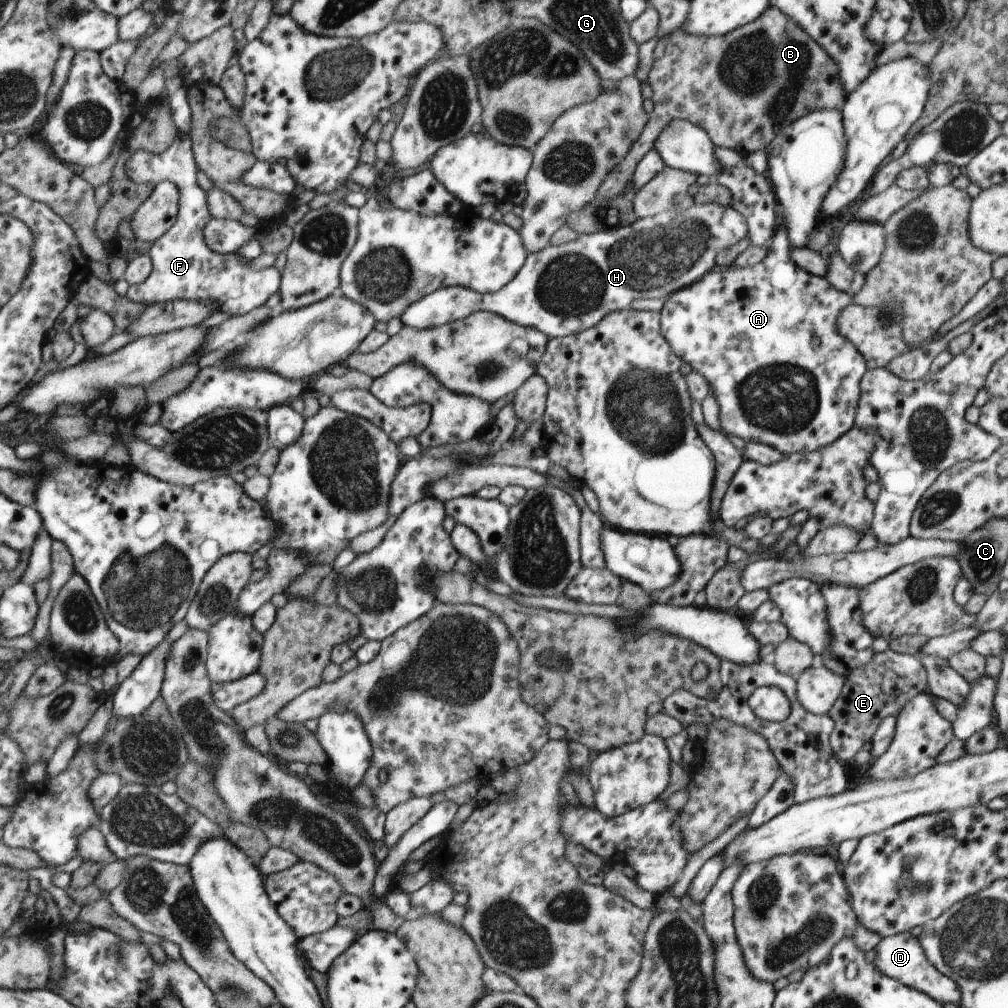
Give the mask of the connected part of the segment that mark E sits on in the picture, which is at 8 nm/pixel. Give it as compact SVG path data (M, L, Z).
M887 647L881 653L875 653L868 664L854 668L845 680L840 696L827 712L835 724L830 735L830 746L840 762L850 762L862 746L871 741L884 718L896 716L906 702L920 692L928 691L927 672L920 659Z

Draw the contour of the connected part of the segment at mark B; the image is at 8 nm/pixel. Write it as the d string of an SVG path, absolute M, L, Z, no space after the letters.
M768 7L762 14L754 20L754 22L742 25L740 28L734 29L728 34L722 36L694 36L694 34L686 34L682 28L672 31L668 36L666 36L667 44L665 48L665 53L661 58L655 60L655 64L652 64L650 72L648 72L648 78L646 82L652 87L652 102L655 105L655 108L652 110L650 115L650 120L648 124L642 130L640 138L638 138L637 143L630 148L630 152L624 157L624 160L621 160L616 166L607 174L607 177L597 192L598 198L616 198L624 196L626 185L630 182L638 162L648 154L648 151L653 147L658 134L664 130L666 124L670 124L672 120L686 120L692 122L692 124L697 125L700 128L703 128L712 140L712 144L715 146L726 147L738 151L743 156L747 156L750 153L765 150L770 144L771 140L774 140L774 137L780 132L781 128L792 124L795 120L798 120L801 116L806 116L809 112L814 110L824 109L824 110L834 110L834 108L841 108L846 102L847 96L844 92L844 86L840 82L840 76L838 76L838 64L834 62L833 58L830 58L824 48L822 48L808 32L804 32L794 20L790 20L784 12L780 12L778 8Z

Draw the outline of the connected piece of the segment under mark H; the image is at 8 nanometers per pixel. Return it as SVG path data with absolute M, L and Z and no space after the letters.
M694 203L687 209L661 212L656 216L637 218L630 226L610 232L581 234L578 240L560 246L548 245L544 250L528 253L524 266L516 278L502 290L478 294L466 287L439 288L412 303L401 316L402 324L423 331L448 322L468 318L478 311L490 311L518 326L536 328L549 339L582 332L600 322L608 312L628 309L638 298L664 298L694 282L716 265L716 257L724 249L740 242L748 234L747 220L730 205L718 203Z

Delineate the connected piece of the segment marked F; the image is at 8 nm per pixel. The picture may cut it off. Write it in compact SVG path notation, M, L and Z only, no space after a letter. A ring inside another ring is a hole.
M186 133L176 136L176 140L166 152L154 153L140 150L126 160L127 175L136 184L159 183L168 179L180 189L179 211L176 222L154 241L148 256L154 261L154 270L144 283L130 285L126 298L147 306L152 303L164 303L170 300L214 300L218 312L232 316L242 316L265 304L266 300L281 287L282 274L276 267L256 270L248 266L248 259L240 254L216 254L208 248L204 240L204 227L210 222L211 211L208 208L207 193L198 185L191 136Z

